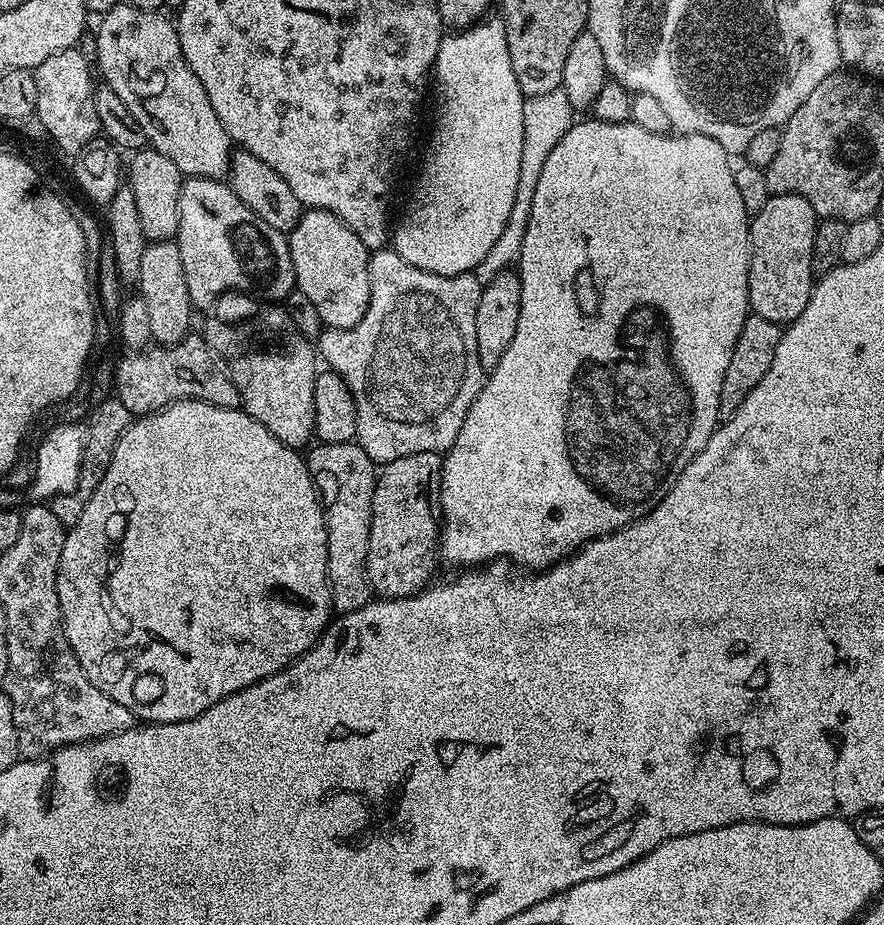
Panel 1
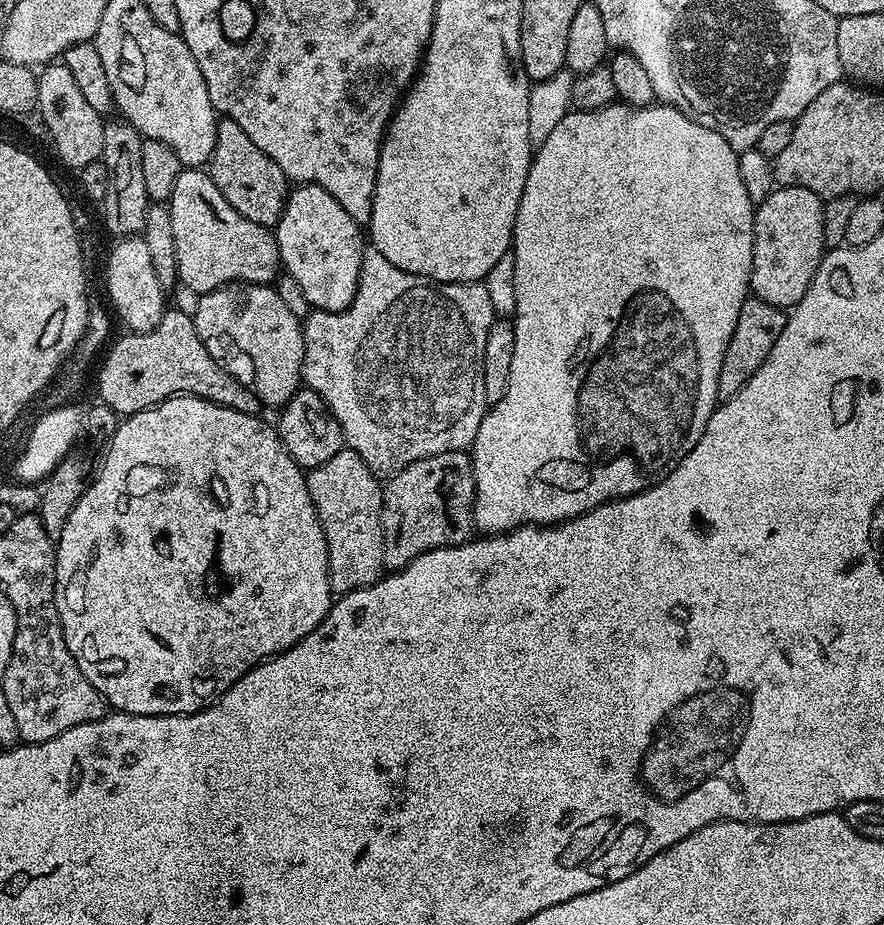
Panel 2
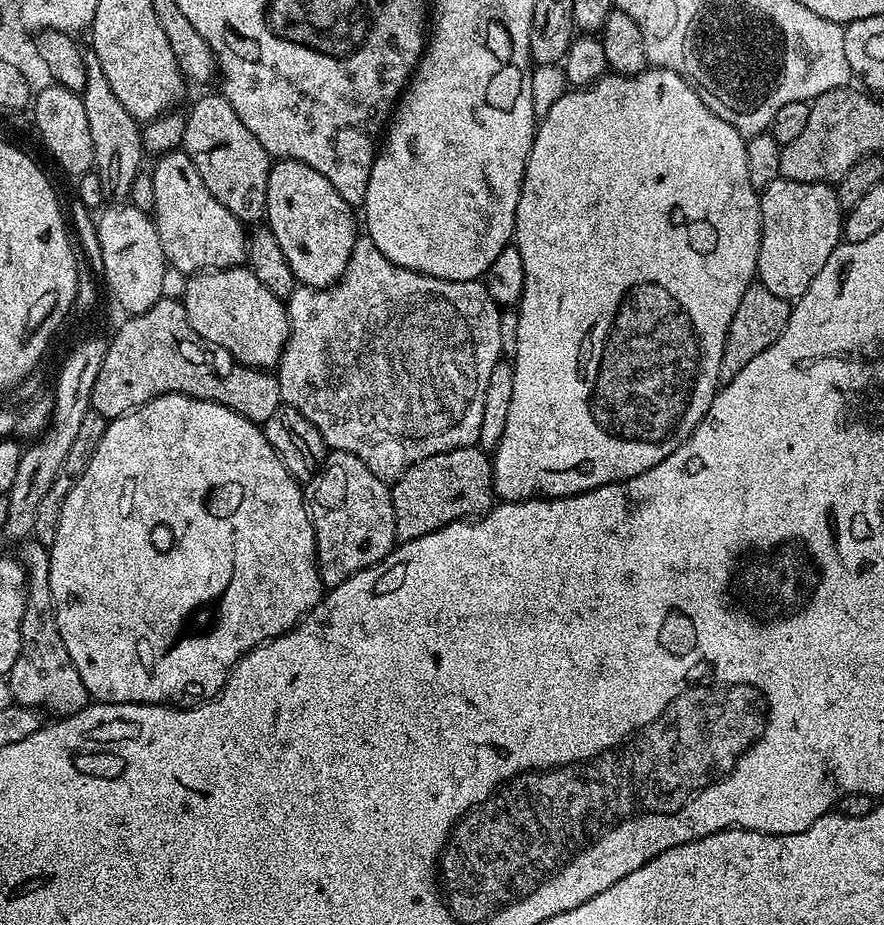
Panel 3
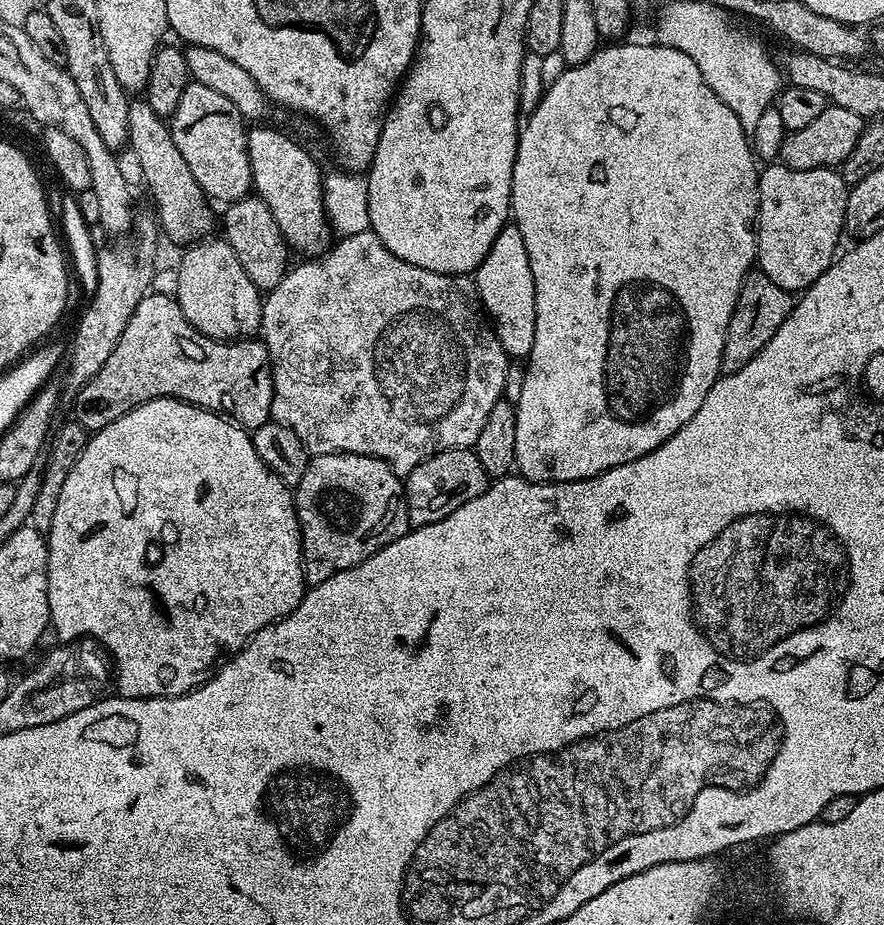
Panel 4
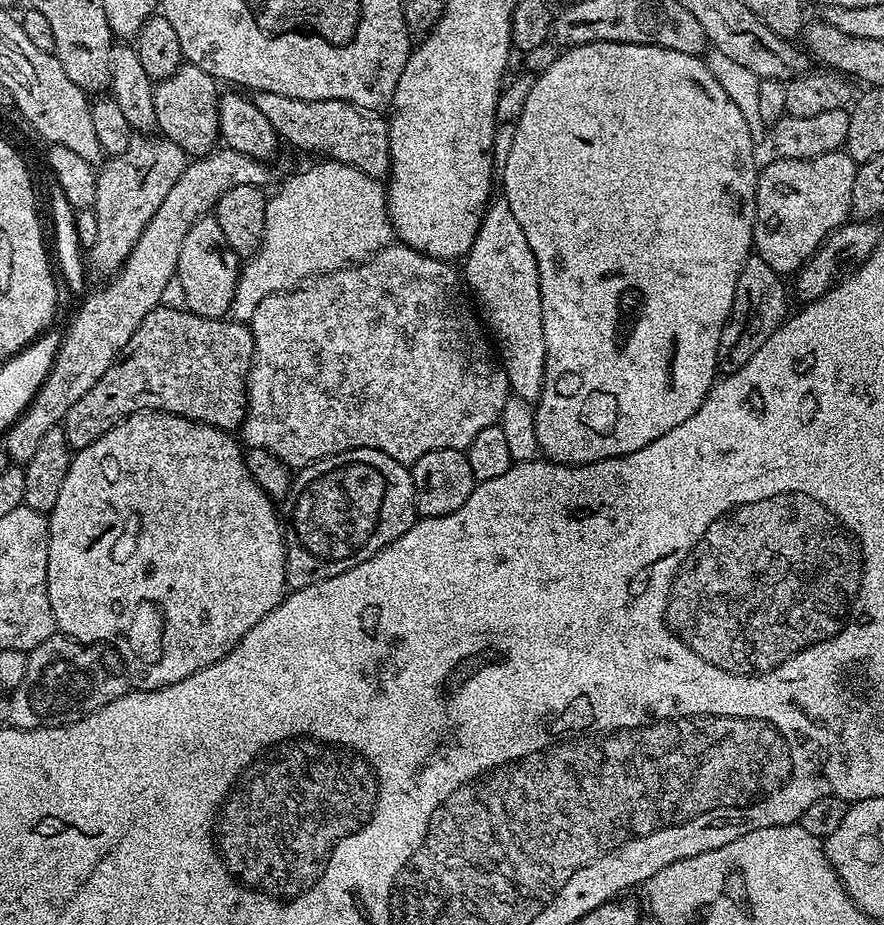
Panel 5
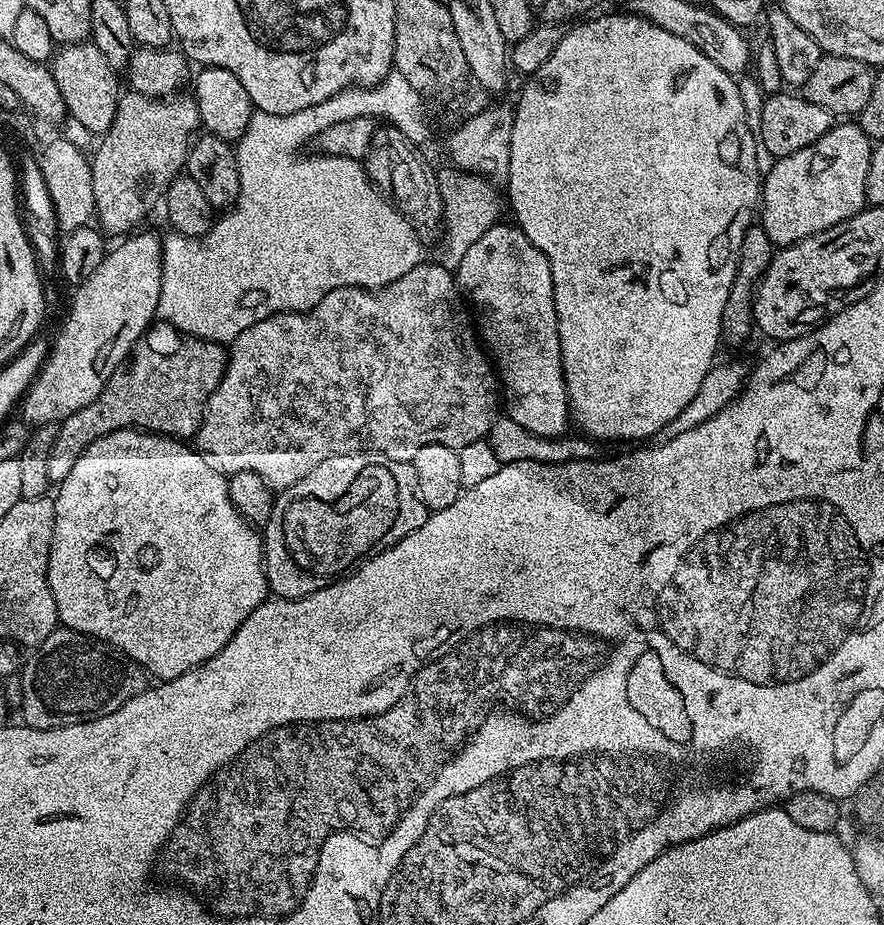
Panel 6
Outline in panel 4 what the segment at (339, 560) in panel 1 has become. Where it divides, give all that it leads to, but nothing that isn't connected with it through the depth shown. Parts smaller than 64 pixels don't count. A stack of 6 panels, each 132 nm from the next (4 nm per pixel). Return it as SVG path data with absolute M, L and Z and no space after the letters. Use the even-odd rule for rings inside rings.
M366 454L312 456L306 474L294 485L294 499L308 586L358 566L410 528L403 479L387 462Z

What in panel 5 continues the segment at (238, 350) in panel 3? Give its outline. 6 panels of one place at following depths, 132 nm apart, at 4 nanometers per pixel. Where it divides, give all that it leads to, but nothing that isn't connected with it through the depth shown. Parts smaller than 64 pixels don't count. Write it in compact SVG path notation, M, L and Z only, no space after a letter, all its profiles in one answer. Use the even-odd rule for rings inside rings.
M209 214L194 222L194 226L186 230L186 238L182 238L182 251L178 254L174 277L182 286L184 308L211 320L227 317L236 293L236 283L240 281L241 267L238 253L226 242L226 234L222 234L222 226L218 226L215 215Z

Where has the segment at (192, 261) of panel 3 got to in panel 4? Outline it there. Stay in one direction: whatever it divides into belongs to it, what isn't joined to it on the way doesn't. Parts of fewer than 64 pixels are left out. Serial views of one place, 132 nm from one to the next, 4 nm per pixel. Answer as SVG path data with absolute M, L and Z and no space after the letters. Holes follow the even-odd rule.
M136 98L128 105L130 126L128 127L128 144L130 151L138 154L138 163L142 165L144 184L156 203L155 219L158 228L179 246L191 246L205 238L211 237L212 208L204 191L194 182L194 174L190 174L190 166L178 154L178 146L174 146L171 127L154 110L150 110L147 99Z

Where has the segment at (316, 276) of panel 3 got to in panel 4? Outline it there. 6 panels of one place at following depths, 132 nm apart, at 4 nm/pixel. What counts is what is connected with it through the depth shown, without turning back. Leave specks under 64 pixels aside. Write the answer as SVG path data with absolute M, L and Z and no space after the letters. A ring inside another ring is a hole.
M268 126L248 128L248 153L255 195L274 214L278 230L282 230L289 249L305 252L308 258L319 258L328 251L334 240L334 229L328 223L324 208L324 176L316 160L296 140Z

